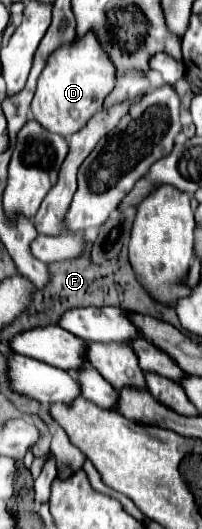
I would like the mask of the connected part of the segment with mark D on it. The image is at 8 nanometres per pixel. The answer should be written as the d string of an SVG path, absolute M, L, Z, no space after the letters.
M87 33L85 37L55 49L37 81L37 91L31 103L33 117L47 131L69 139L103 107L105 97L115 87L115 75L117 69L111 65L111 57L103 51L95 33Z

